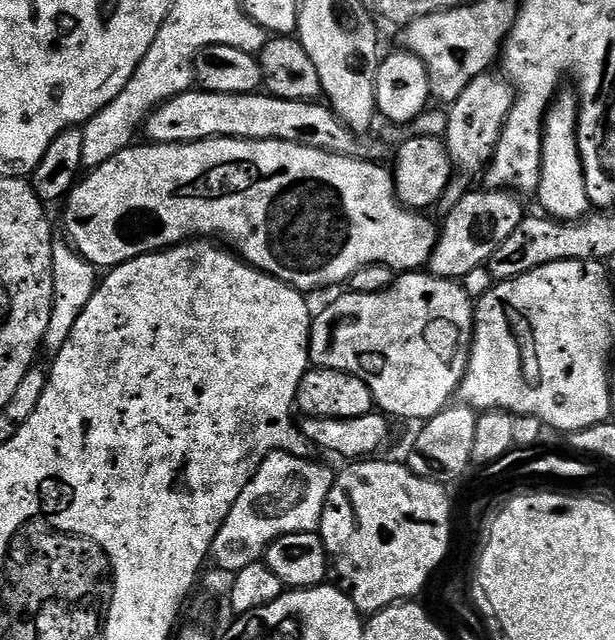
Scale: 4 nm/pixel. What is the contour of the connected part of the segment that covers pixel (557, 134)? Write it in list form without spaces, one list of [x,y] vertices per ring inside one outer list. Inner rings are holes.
[[[562,88],[545,113],[545,126],[541,132],[541,174],[535,198],[541,204],[540,212],[555,221],[579,221],[591,209],[577,146],[578,108],[576,92],[572,88]]]

